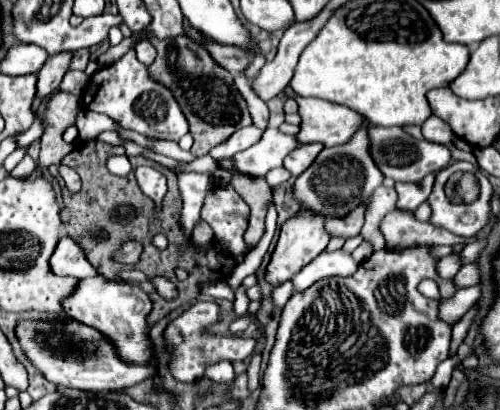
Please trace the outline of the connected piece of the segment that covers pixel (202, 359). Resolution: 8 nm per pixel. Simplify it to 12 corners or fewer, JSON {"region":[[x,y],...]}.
{"region":[[195,302],[165,338],[171,374],[197,380],[221,360],[245,360],[255,340],[209,334],[215,302]]}

